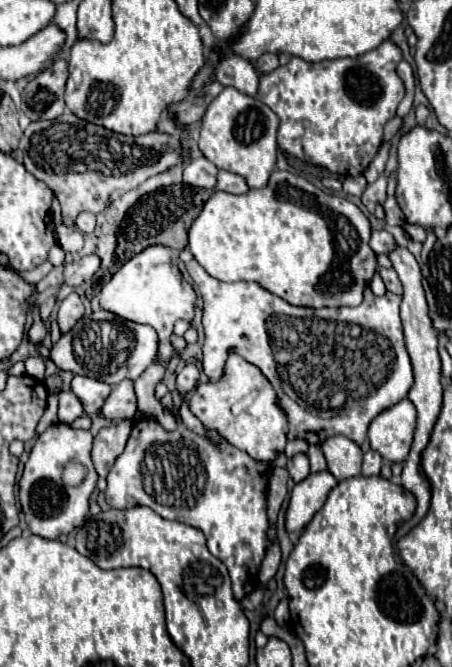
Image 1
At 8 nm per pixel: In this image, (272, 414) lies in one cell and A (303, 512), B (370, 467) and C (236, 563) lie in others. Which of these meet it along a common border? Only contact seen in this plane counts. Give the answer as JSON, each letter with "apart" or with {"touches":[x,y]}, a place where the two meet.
{"A":"apart","B":"apart","C":{"touches":[238,447]}}

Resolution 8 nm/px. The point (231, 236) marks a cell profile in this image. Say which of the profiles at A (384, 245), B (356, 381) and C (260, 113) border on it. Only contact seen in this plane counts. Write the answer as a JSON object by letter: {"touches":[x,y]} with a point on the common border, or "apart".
{"A":{"touches":[370,245]},"B":{"touches":[275,293]},"C":{"touches":[268,181]}}

